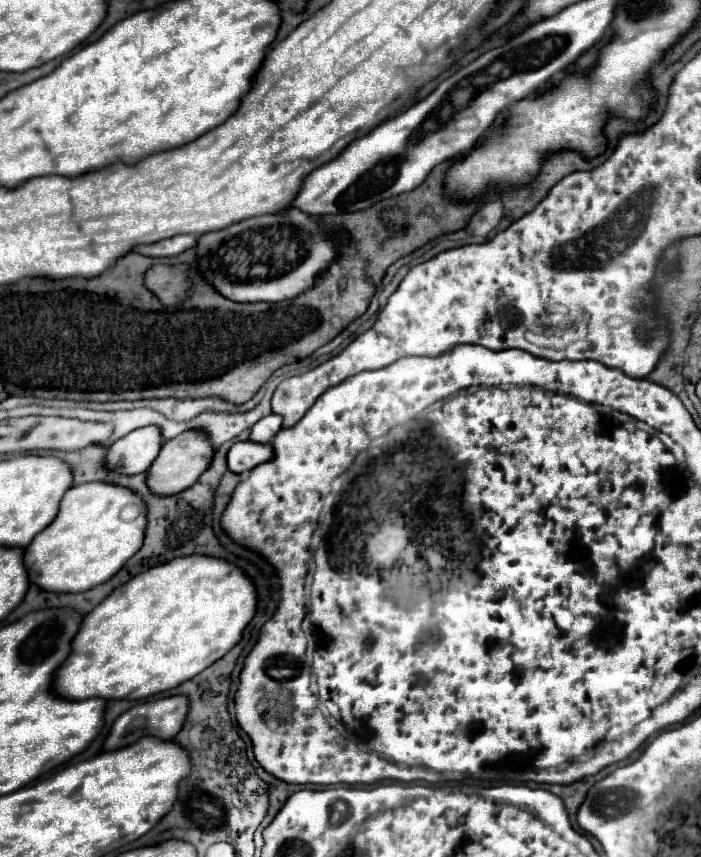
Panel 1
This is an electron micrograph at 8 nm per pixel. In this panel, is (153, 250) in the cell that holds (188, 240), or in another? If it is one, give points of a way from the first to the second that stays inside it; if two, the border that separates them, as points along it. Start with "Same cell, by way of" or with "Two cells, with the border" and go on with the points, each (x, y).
Same cell, by way of (170, 249)

